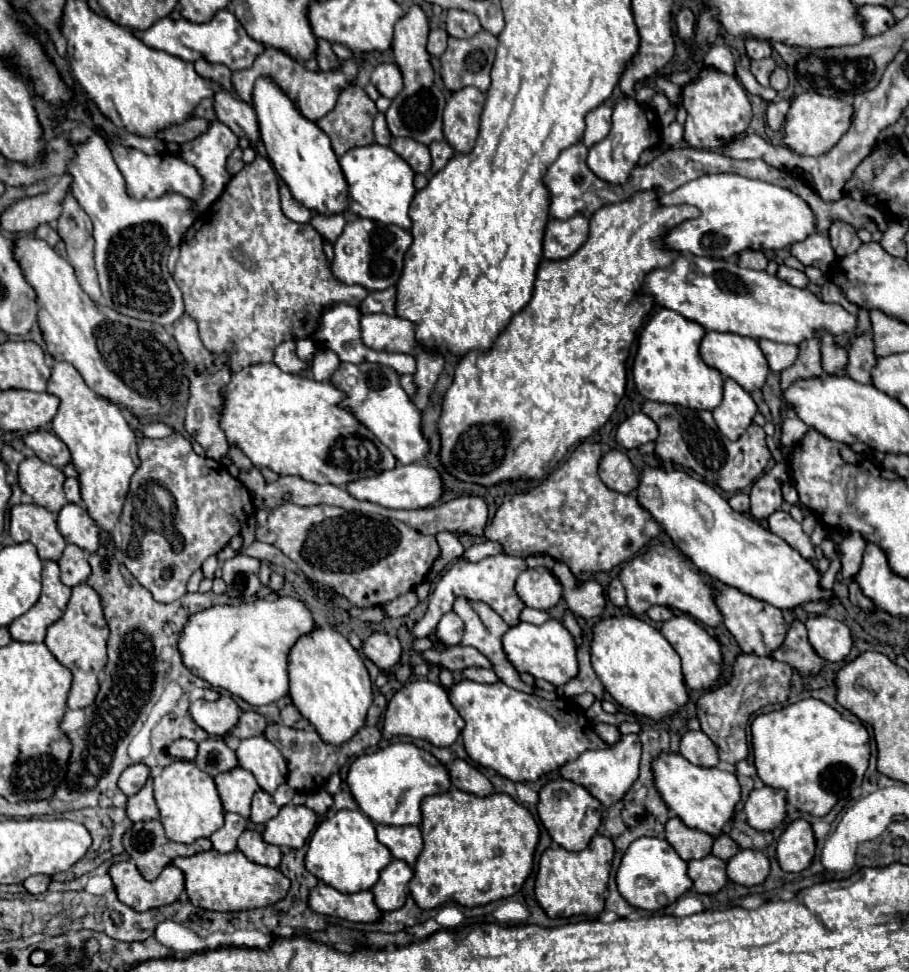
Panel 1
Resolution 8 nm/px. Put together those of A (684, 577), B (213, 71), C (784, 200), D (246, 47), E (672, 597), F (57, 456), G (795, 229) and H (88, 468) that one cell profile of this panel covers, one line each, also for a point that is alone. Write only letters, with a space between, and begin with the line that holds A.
A E
B
C G
D
F
H

